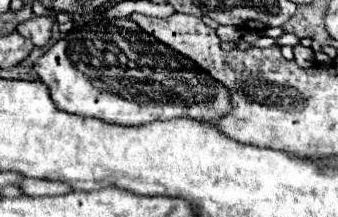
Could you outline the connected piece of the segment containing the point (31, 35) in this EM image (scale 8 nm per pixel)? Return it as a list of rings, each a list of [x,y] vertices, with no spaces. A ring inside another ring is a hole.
[[[33,16],[31,20],[19,24],[17,32],[25,38],[29,38],[37,48],[43,48],[49,38],[51,38],[51,28],[53,28],[55,18],[53,16]]]

